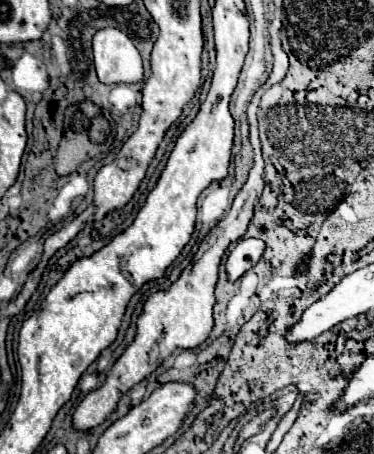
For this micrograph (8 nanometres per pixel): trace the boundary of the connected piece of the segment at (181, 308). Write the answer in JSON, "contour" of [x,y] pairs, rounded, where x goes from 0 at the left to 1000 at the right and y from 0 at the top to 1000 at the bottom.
{"contour":[[[735,40],[725,59],[719,59],[722,75],[722,106],[735,128],[730,137],[730,159],[719,167],[719,176],[698,189],[698,198],[682,203],[671,229],[666,229],[666,278],[671,278],[671,295],[666,295],[666,308],[676,317],[676,330],[682,330],[682,366],[671,370],[666,379],[666,392],[655,401],[655,410],[644,414],[644,423],[634,427],[634,436],[623,441],[623,454],[607,471],[607,480],[596,480],[559,515],[553,524],[537,533],[527,559],[521,559],[521,573],[505,590],[489,595],[484,612],[441,643],[420,643],[409,652],[398,652],[398,661],[388,665],[382,674],[382,687],[366,705],[366,736],[361,736],[361,749],[340,762],[340,771],[324,780],[324,789],[302,802],[297,819],[286,824],[281,833],[281,846],[249,863],[238,863],[222,885],[206,894],[206,903],[195,907],[195,938],[201,947],[211,952],[238,952],[249,943],[259,943],[265,934],[275,934],[275,925],[307,907],[313,899],[313,885],[318,877],[350,855],[361,850],[366,841],[377,841],[382,833],[393,833],[409,815],[420,815],[420,806],[436,797],[436,789],[447,789],[452,780],[463,780],[468,767],[527,767],[537,762],[564,722],[570,722],[570,670],[575,670],[575,652],[570,652],[570,639],[575,639],[575,626],[580,626],[580,612],[586,612],[586,581],[591,581],[591,568],[607,551],[607,542],[628,529],[639,529],[655,511],[660,511],[660,498],[666,498],[666,485],[676,480],[676,458],[682,449],[693,445],[698,436],[698,423],[703,423],[703,344],[698,344],[698,311],[693,304],[693,284],[687,256],[682,256],[695,240],[693,229],[698,211],[709,198],[719,198],[730,185],[751,181],[762,172],[770,150],[773,130],[770,121],[762,119],[762,110],[751,106],[751,64],[757,53],[746,40]]]}

